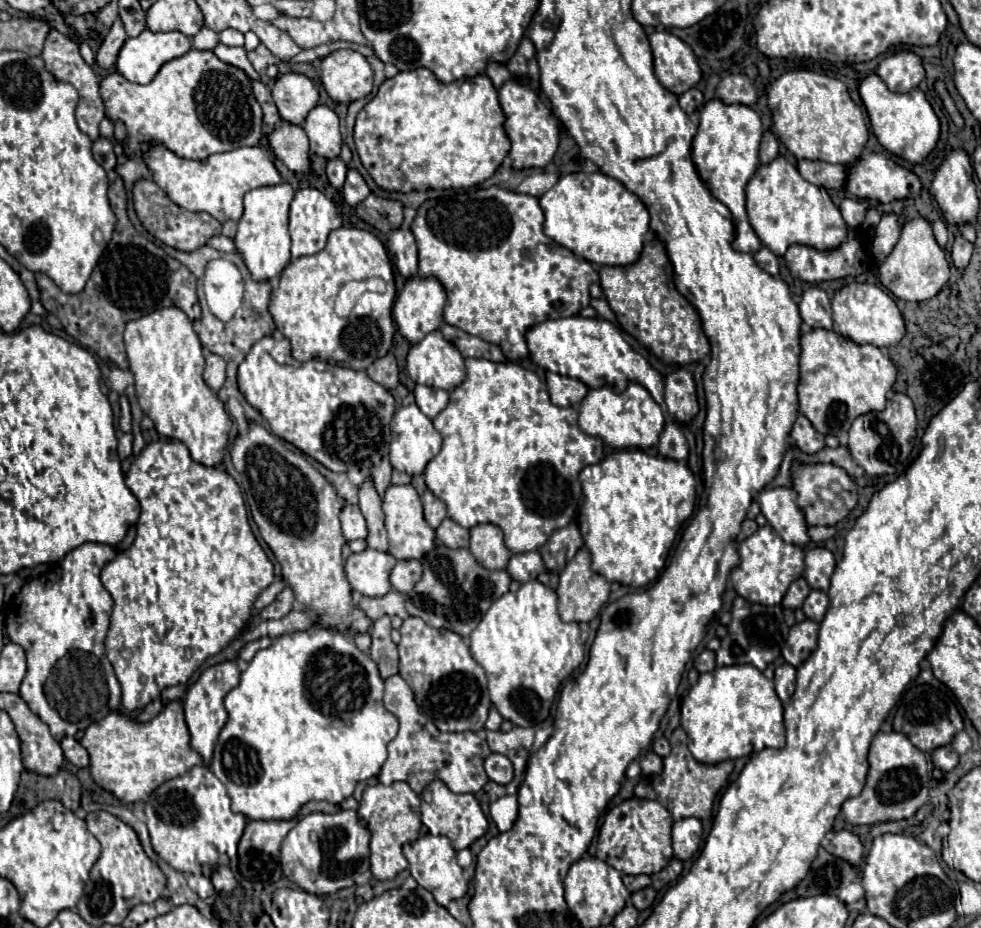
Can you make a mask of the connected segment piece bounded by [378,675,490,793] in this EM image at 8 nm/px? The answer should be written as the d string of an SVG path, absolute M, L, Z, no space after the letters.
M400 675L388 677L384 681L384 707L398 717L400 729L398 735L388 743L388 759L384 761L378 775L380 783L390 785L394 781L404 781L416 793L422 793L422 789L434 779L444 781L448 789L454 793L476 793L486 785L488 775L484 771L484 759L490 755L488 743L472 731L464 733L438 731L432 719L420 713L412 689L404 683Z

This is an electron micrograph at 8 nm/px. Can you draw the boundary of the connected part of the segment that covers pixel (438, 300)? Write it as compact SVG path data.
M410 277L394 303L394 321L408 343L420 343L424 335L442 325L446 291L434 277Z

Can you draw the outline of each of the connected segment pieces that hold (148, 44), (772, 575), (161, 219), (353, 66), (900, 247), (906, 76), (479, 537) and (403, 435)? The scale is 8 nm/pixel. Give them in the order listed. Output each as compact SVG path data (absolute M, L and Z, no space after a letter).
M144 29L138 37L128 37L124 41L124 47L120 49L120 55L116 59L116 71L120 75L124 75L128 81L132 83L150 83L154 79L154 75L158 73L158 69L174 59L184 55L190 49L190 39L178 31L172 33L152 33L148 29Z
M770 525L760 527L754 535L744 539L738 545L738 555L740 555L740 565L732 571L730 581L736 593L748 599L750 603L760 603L768 607L778 605L784 593L788 591L790 583L804 573L804 549L800 549L798 545L784 543Z
M138 181L134 185L132 197L134 197L136 215L142 221L144 229L168 247L174 247L174 249L180 249L180 251L196 251L196 249L204 247L208 243L208 239L222 233L220 221L216 221L208 213L192 213L192 211L180 209L178 205L174 205L166 197L166 193L154 181Z
M334 51L322 59L320 81L332 101L350 103L372 91L372 67L356 51Z
M912 219L902 227L902 235L886 257L886 261L878 267L878 281L892 291L898 299L904 301L926 301L932 299L948 281L950 265L946 263L946 253L936 245L932 227L926 219Z
M902 51L882 59L876 75L886 83L892 93L908 93L924 79L924 67L918 55Z
M492 523L476 525L470 529L470 551L476 561L490 571L504 569L508 565L508 559L512 557L512 553L504 545L502 531Z
M408 405L396 411L391 424L392 438L389 442L389 460L398 471L404 471L408 475L418 475L424 471L426 463L440 451L442 437L434 429L432 421L418 409L418 405Z

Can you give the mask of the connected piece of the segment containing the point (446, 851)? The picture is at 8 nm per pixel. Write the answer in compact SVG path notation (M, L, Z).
M424 835L424 837L416 839L414 843L404 845L402 851L404 851L404 857L410 863L410 875L416 879L416 883L420 887L430 891L440 905L446 907L450 901L466 895L468 879L464 877L462 867L456 863L456 851L452 847L452 841L446 835L438 835L438 837Z

